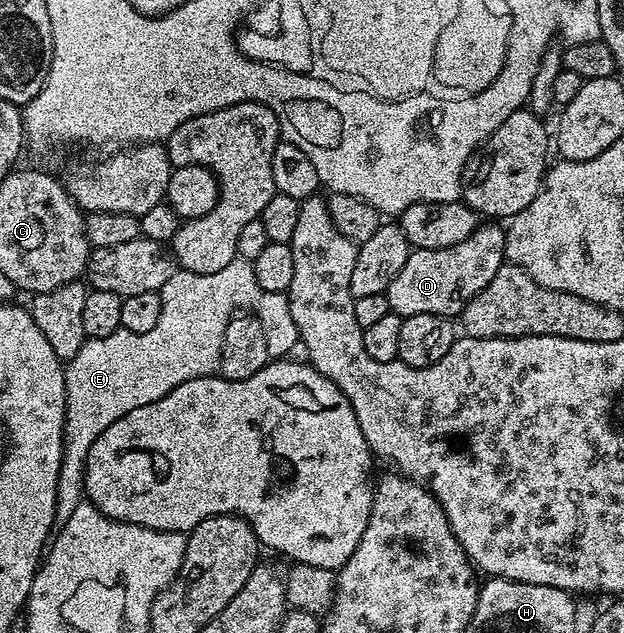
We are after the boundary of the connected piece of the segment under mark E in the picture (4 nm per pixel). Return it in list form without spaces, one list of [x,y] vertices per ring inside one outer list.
[[[236,257],[230,264],[226,264],[226,268],[218,268],[218,272],[210,272],[209,274],[199,274],[198,272],[190,272],[189,270],[177,269],[175,274],[170,276],[164,287],[160,290],[160,299],[162,300],[162,316],[158,316],[158,324],[154,324],[154,328],[150,328],[150,332],[130,332],[123,328],[110,332],[110,336],[102,336],[101,338],[88,338],[82,348],[78,348],[78,352],[72,358],[67,359],[64,367],[64,383],[66,384],[66,416],[64,417],[64,455],[62,456],[62,468],[58,472],[58,488],[56,489],[56,516],[57,519],[63,520],[69,518],[74,512],[74,508],[78,508],[80,502],[85,501],[84,492],[84,465],[86,464],[86,456],[90,452],[90,448],[94,444],[94,440],[98,440],[98,436],[102,436],[102,432],[106,432],[106,428],[110,428],[110,424],[114,424],[114,420],[118,420],[122,416],[126,416],[126,412],[134,412],[134,408],[142,408],[142,404],[154,404],[154,400],[162,400],[162,396],[166,396],[166,392],[174,392],[174,388],[178,388],[178,384],[186,384],[186,380],[198,380],[199,378],[211,378],[219,371],[220,368],[220,349],[222,348],[222,336],[226,336],[226,324],[232,318],[233,314],[241,310],[255,314],[256,319],[264,325],[264,331],[268,337],[268,352],[273,359],[284,360],[289,357],[288,354],[300,342],[300,333],[298,332],[298,324],[294,324],[294,316],[290,316],[290,304],[288,303],[287,293],[279,294],[278,292],[266,292],[258,284],[258,280],[254,276],[254,268],[252,263],[246,261],[245,258]]]

